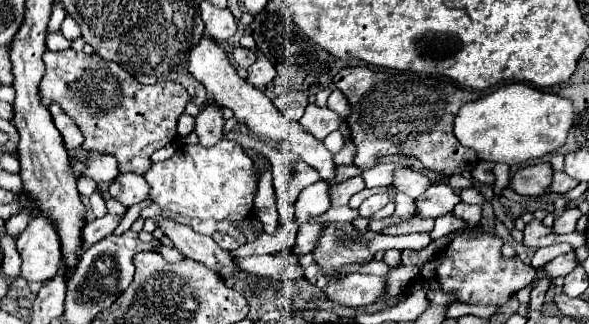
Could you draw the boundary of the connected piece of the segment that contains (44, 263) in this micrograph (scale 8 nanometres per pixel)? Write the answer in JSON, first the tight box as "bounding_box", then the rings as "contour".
{"bounding_box":[17,216,61,282],"contour":[[[45,216],[29,220],[17,240],[17,250],[23,258],[21,278],[27,282],[47,282],[61,266],[61,240]]]}

